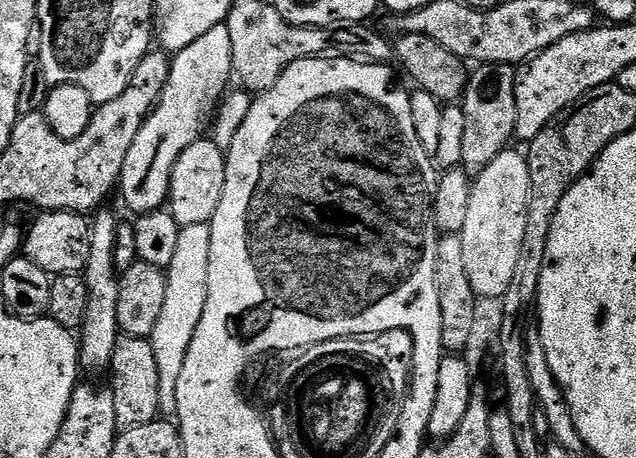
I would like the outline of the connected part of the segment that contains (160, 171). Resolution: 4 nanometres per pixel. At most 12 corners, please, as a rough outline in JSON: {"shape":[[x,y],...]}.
{"shape":[[227,25],[175,51],[118,194],[167,203],[178,156],[205,137],[233,78]]}

